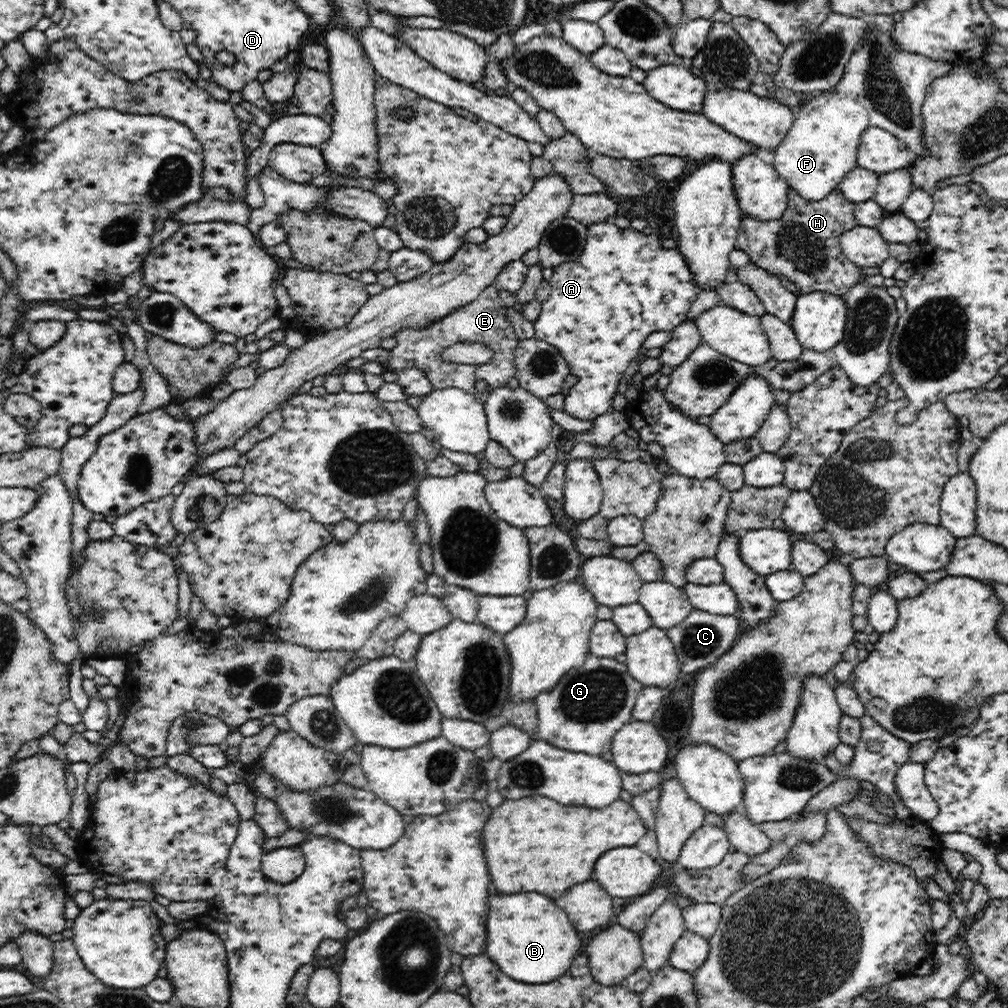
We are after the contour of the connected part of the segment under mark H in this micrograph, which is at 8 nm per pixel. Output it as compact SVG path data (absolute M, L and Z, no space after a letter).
M789 187L788 205L778 220L758 220L744 214L736 250L750 255L751 262L772 274L788 276L801 294L826 291L842 296L847 289L862 282L860 267L841 252L840 236L859 225L854 215L855 204L846 200L836 188L820 201L805 200Z

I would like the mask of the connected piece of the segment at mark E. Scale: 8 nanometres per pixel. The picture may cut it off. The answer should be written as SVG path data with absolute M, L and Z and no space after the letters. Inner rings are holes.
M492 284L485 288L480 296L446 316L444 320L431 324L429 327L421 329L402 329L395 334L397 344L391 349L391 355L387 362L386 370L397 373L404 368L418 367L423 370L428 380L436 390L443 388L461 388L472 393L476 400L483 403L494 388L500 388L508 384L508 380L515 376L514 350L518 344L518 338L512 324L506 319L505 307L500 301L497 284ZM456 342L481 342L489 346L494 351L493 359L488 364L456 364L444 363L440 359L440 352ZM482 380L486 382L484 391L476 389L476 382Z

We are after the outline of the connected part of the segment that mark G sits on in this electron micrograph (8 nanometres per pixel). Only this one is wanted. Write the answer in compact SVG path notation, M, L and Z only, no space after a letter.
M589 654L586 661L579 668L572 668L553 690L535 696L538 714L536 739L544 740L556 748L567 751L600 756L611 750L616 732L633 720L632 712L634 712L636 699L642 687L643 685L630 675L625 663L617 662L615 658L601 658Z

